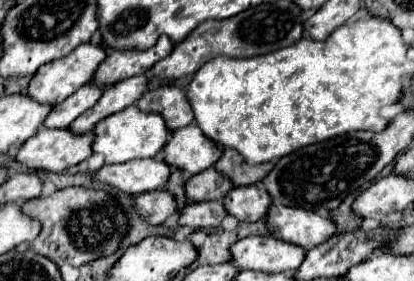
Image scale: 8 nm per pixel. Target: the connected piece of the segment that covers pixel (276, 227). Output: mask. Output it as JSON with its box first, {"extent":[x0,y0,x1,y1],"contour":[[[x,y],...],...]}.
{"extent":[267,205,337,249],"contour":[[[271,205],[267,215],[269,231],[283,241],[301,245],[305,249],[321,245],[327,237],[337,233],[337,225],[329,217],[321,217],[315,211]]]}

